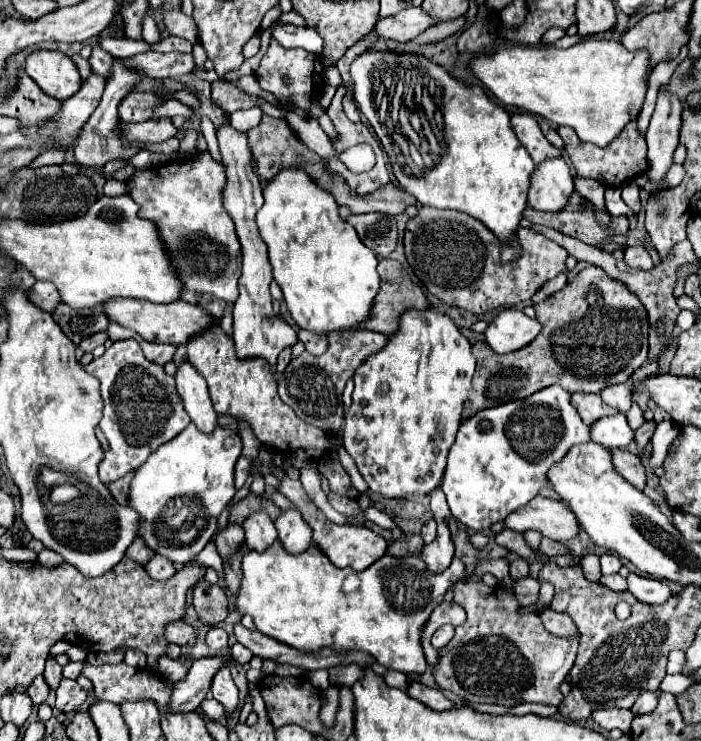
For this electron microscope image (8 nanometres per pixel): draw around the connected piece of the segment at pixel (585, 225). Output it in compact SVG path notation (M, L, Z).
M577 191L571 193L569 203L555 213L547 211L537 211L533 207L525 207L523 217L529 219L531 223L539 223L545 227L553 227L565 235L571 235L587 245L603 245L605 239L609 237L623 237L629 231L629 221L627 217L611 217L609 225L601 225L597 221L595 207L583 199Z

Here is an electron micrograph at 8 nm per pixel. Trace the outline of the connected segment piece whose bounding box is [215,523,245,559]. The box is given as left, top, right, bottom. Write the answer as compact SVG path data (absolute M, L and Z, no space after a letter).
M227 523L225 529L221 529L217 533L215 545L219 555L225 559L225 555L229 555L229 551L233 551L233 547L237 547L237 543L243 543L243 527L235 525L235 523Z

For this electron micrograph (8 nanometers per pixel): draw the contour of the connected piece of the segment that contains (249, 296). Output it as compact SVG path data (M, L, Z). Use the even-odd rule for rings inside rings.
M223 123L217 127L217 139L219 139L219 151L227 175L227 183L223 187L223 207L229 213L229 217L235 223L237 237L241 241L241 251L243 251L243 273L239 279L239 299L235 301L233 307L233 341L239 357L263 357L269 361L273 376L278 382L281 374L276 370L277 355L281 353L283 347L293 347L299 339L297 333L273 313L271 309L271 293L269 285L273 281L273 271L271 263L267 259L267 247L259 235L257 223L255 223L255 213L263 205L263 195L261 195L261 181L253 169L253 155L251 147L247 141L247 135L241 131L235 131L231 125Z

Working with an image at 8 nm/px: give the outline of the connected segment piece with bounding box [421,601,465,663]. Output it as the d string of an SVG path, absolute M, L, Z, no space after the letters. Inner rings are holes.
M441 603L439 607L433 609L429 621L423 625L425 629L421 631L421 645L423 645L423 651L425 651L425 657L429 663L437 663L437 651L433 649L431 645L431 635L435 633L437 627L445 625L445 623L451 623L451 625L459 625L465 621L465 611L461 607L457 607L457 603Z

